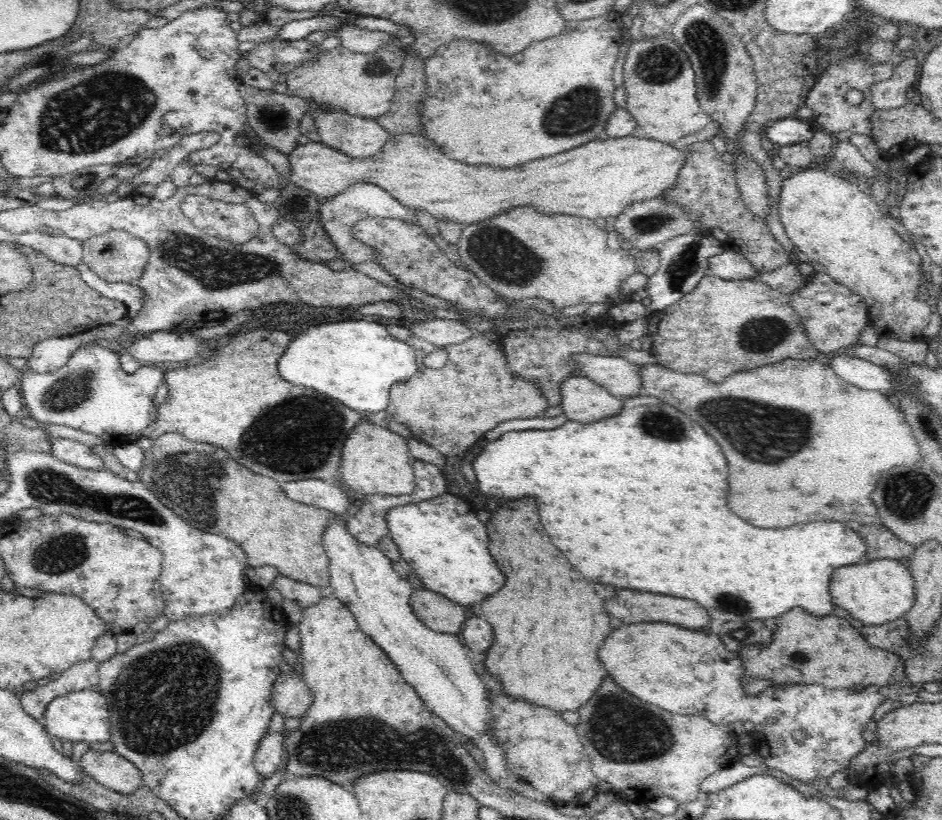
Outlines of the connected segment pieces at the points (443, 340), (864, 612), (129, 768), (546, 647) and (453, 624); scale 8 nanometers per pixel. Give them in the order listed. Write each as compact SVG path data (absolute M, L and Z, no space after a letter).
M436 317L426 321L414 322L410 327L412 335L422 340L436 344L436 346L450 346L472 338L477 332L466 323Z
M866 560L854 566L833 570L830 594L838 608L844 608L852 618L868 626L884 624L903 617L915 603L915 582L912 573L899 560Z
M87 750L78 765L101 785L122 794L132 794L143 784L140 769L115 751Z
M534 498L508 502L506 506L500 506L494 514L490 514L491 517L486 522L490 538L488 546L494 560L498 562L500 572L506 576L506 584L496 594L491 594L490 598L486 597L482 601L481 616L492 624L494 644L478 659L485 670L501 682L505 693L512 698L522 698L524 702L546 706L557 713L579 711L580 706L594 696L604 678L608 677L598 660L598 650L612 632L610 616L604 610L604 602L606 598L612 598L616 594L616 588L610 584L592 584L570 566L562 552L550 542L544 528L536 526L540 524L540 520L538 502Z
M426 588L413 589L410 606L426 627L439 633L455 634L466 620L462 605Z

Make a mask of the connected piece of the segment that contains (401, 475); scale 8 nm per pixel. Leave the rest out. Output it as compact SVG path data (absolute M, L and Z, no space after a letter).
M358 424L354 432L344 442L344 454L339 466L340 478L347 488L352 488L365 495L388 494L394 497L401 494L412 494L415 489L415 472L413 469L416 458L406 446L406 440L400 434L394 434L394 430L380 428L376 424Z

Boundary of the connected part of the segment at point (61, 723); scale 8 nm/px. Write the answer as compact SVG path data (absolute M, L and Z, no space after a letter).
M86 688L57 696L46 706L42 723L52 738L87 743L111 740L109 703L98 688Z

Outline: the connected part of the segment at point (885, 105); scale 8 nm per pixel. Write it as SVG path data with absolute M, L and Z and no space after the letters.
M906 54L906 58L895 66L890 78L874 83L869 88L867 97L875 110L900 108L908 103L906 90L916 80L919 61L918 56L912 58Z

